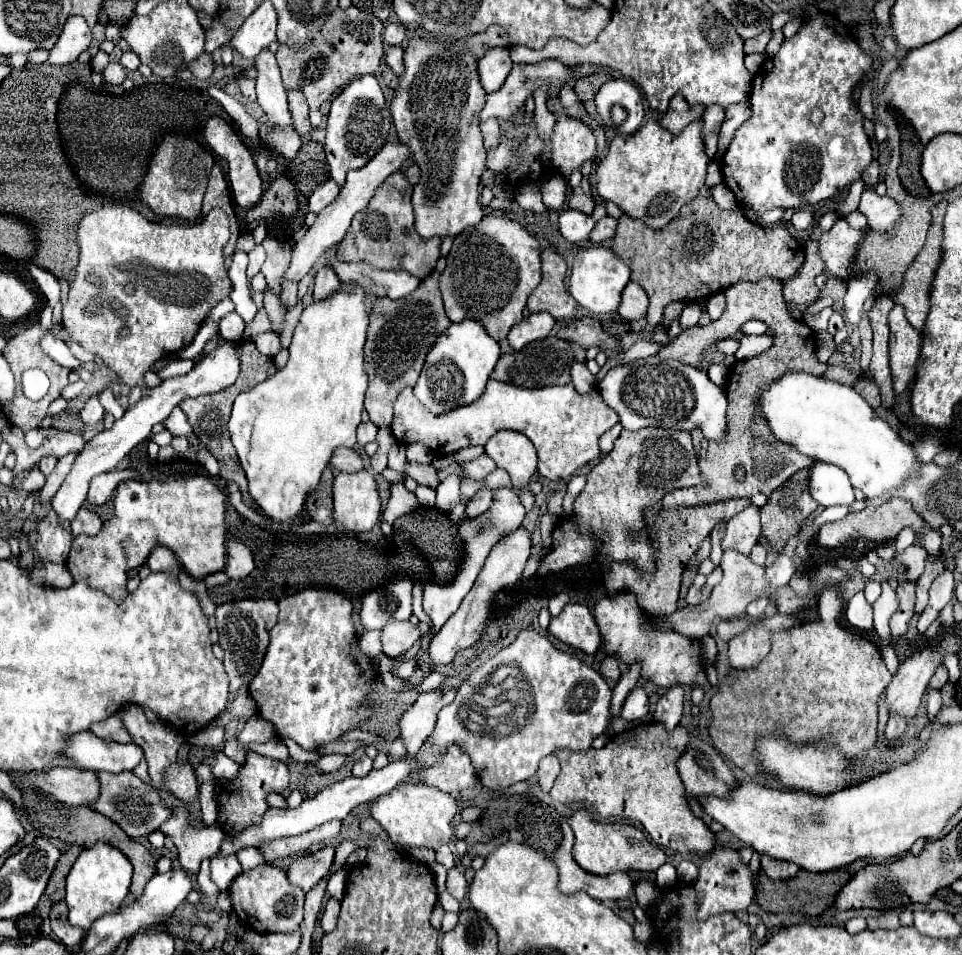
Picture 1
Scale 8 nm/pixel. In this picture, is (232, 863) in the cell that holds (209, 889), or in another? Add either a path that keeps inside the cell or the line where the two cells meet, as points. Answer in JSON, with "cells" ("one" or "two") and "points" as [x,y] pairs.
{"cells":"two","points":[[210,859],[209,869],[211,872],[212,880],[218,885],[218,888],[220,888],[222,892]]}

